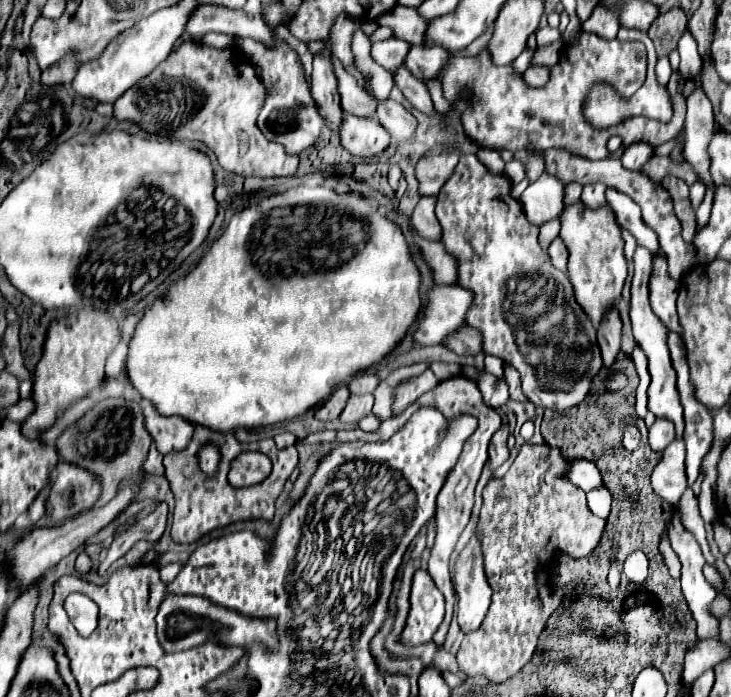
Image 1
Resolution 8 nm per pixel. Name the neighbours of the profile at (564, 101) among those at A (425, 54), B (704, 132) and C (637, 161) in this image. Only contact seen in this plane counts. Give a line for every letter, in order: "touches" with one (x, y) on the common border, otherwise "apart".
A: touches (445, 64)
B: touches (686, 113)
C: touches (641, 141)

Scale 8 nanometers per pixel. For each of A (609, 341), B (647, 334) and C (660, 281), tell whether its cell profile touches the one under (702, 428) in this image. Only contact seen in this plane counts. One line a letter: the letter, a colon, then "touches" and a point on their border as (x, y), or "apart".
A: apart
B: touches (675, 384)
C: touches (677, 333)

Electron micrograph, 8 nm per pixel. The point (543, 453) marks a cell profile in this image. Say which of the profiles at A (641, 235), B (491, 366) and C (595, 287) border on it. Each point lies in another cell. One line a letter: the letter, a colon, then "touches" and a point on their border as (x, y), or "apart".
A: apart
B: apart
C: apart

